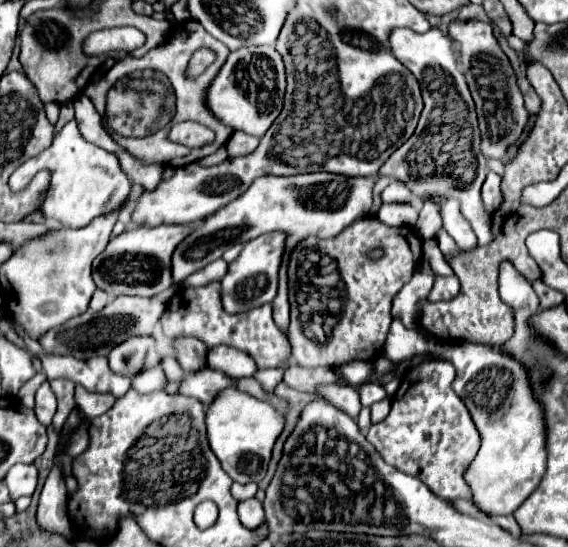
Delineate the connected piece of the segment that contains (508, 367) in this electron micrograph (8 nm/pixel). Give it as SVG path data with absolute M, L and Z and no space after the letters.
M400 320L392 322L384 344L384 356L400 362L422 354L446 360L456 368L452 388L468 406L482 436L482 446L466 470L466 482L472 488L474 502L486 514L512 514L536 490L546 470L548 434L544 426L544 408L532 394L528 368L500 346L442 342L424 330L404 328Z

